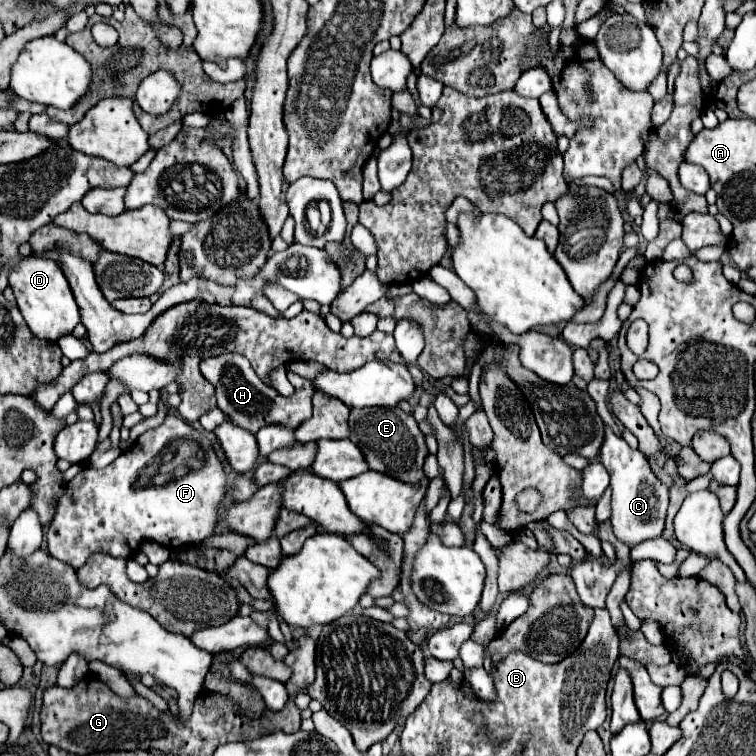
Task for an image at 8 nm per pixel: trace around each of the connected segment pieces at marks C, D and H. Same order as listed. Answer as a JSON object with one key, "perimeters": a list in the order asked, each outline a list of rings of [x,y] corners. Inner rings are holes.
{"perimeters":[[[[606,427],[606,437],[600,451],[602,465],[610,473],[612,487],[612,529],[614,535],[626,543],[630,549],[642,541],[656,539],[664,531],[664,519],[668,509],[668,487],[666,483],[652,471],[650,461],[642,455],[642,451],[632,449],[624,439],[616,437],[612,429]]],[[[34,255],[20,259],[20,263],[8,273],[8,285],[16,295],[22,317],[36,337],[46,341],[58,341],[62,335],[72,333],[72,329],[80,323],[80,311],[74,301],[72,289],[54,259]]],[[[226,351],[226,353],[216,355],[216,357],[206,357],[200,361],[200,371],[216,387],[218,409],[222,409],[232,419],[232,423],[236,423],[238,427],[242,427],[250,433],[258,433],[260,427],[272,425],[272,423],[298,427],[302,421],[310,419],[310,415],[312,415],[314,385],[310,379],[304,379],[292,371],[288,371],[288,379],[296,391],[290,397],[282,397],[276,389],[262,383],[260,377],[250,367],[248,359],[240,357],[238,353]]]]}

